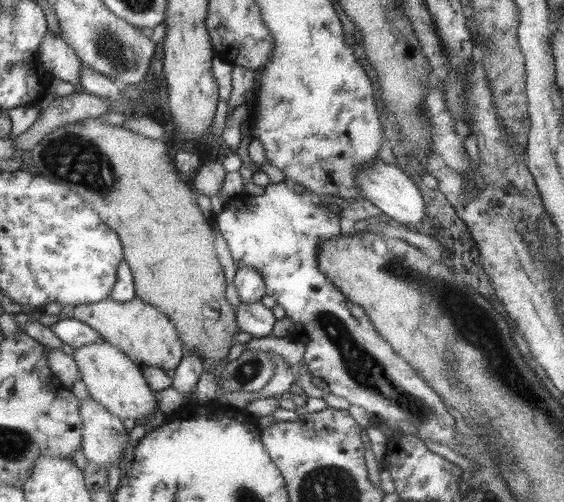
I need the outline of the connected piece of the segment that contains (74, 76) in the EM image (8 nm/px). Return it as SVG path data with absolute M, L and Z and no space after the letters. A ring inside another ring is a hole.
M48 30L39 45L39 53L42 65L54 78L70 82L77 90L83 91L80 88L80 70L83 63L61 34L56 35Z

